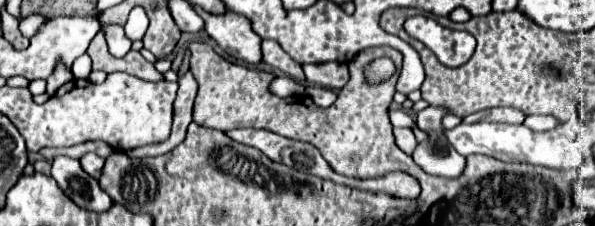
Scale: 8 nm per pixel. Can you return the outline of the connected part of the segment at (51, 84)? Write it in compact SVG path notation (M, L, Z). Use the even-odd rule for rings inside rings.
M58 60L56 62L56 68L54 68L54 72L50 74L50 78L48 78L48 92L50 94L54 94L62 84L66 84L66 82L70 82L74 76L72 76L72 70L62 62L62 60Z

